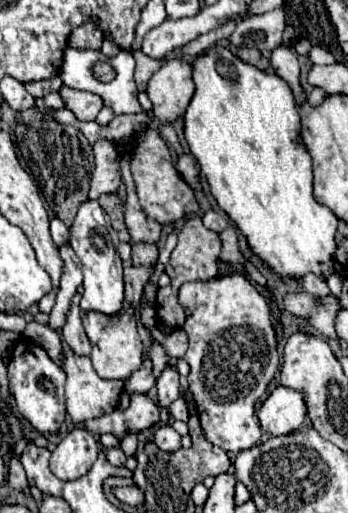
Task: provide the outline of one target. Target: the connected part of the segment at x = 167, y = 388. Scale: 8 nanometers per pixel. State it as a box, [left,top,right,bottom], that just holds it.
[158,364,180,408]

